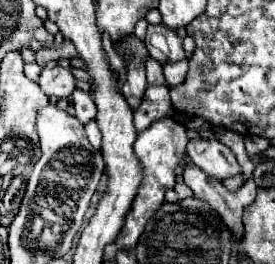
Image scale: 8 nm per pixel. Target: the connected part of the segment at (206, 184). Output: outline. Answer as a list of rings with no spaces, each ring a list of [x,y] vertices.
[[[186,163],[182,171],[184,183],[194,191],[194,197],[206,201],[212,209],[216,209],[222,221],[232,231],[232,241],[240,241],[244,227],[242,227],[242,211],[244,207],[252,205],[256,199],[256,185],[254,181],[246,181],[238,191],[228,191],[220,179],[212,179],[204,175],[194,163]]]

